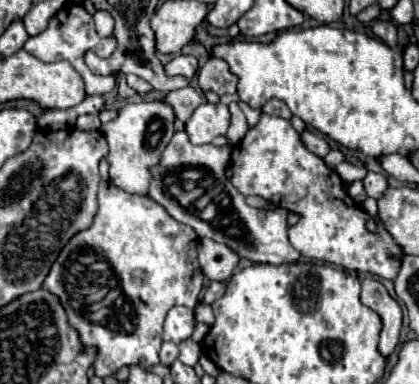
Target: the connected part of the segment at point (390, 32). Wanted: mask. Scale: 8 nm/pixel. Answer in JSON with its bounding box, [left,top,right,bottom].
[371,20,397,46]

